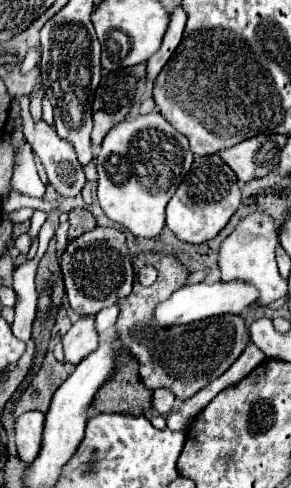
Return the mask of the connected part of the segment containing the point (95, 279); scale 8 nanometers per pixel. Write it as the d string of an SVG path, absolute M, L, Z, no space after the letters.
M96 227L74 239L62 253L60 269L68 301L80 315L96 315L100 309L118 303L118 299L130 295L134 283L132 257L126 247L126 237L122 231L112 227Z

